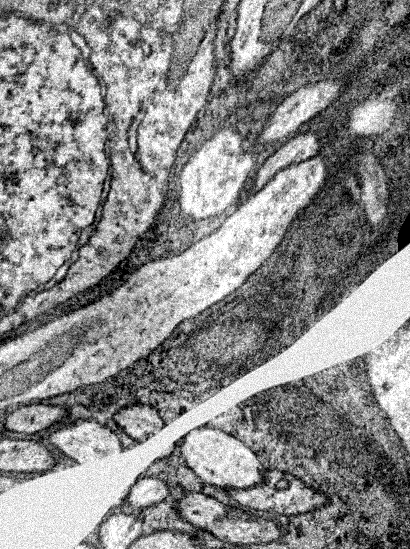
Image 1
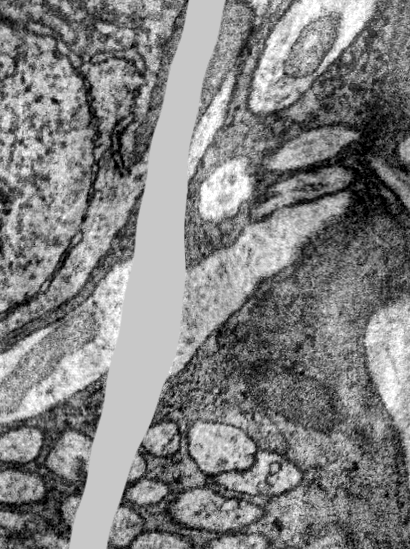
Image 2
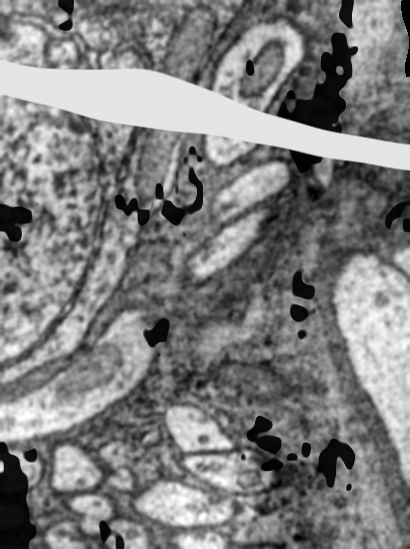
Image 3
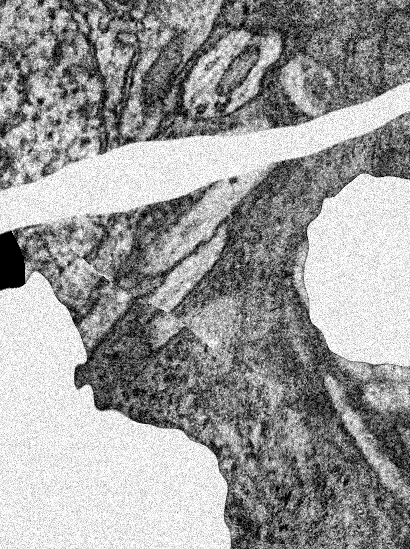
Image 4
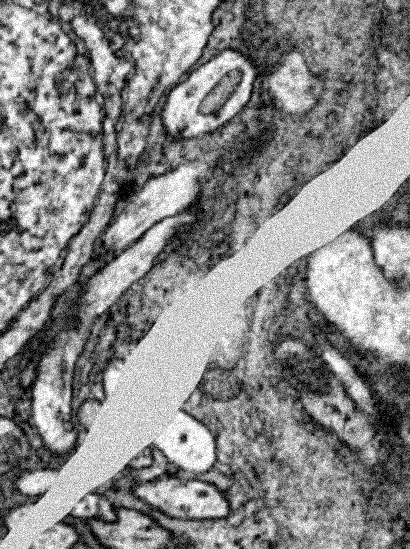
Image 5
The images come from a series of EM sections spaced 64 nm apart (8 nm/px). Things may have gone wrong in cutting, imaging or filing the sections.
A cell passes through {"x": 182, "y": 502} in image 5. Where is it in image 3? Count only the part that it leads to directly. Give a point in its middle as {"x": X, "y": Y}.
{"x": 245, "y": 472}

